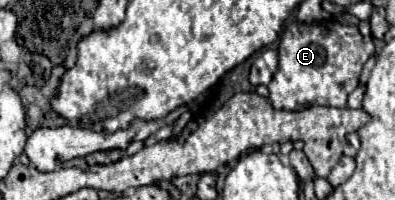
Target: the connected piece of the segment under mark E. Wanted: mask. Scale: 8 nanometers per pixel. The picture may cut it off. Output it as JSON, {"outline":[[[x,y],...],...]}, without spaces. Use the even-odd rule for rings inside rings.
{"outline":[[[335,20],[329,22],[291,22],[283,36],[281,36],[281,46],[279,46],[279,70],[275,72],[273,80],[269,82],[269,100],[273,108],[281,110],[299,110],[305,106],[333,106],[333,108],[343,108],[347,96],[359,86],[359,74],[363,64],[367,62],[369,56],[375,54],[375,44],[369,38],[363,38],[359,28],[355,24],[341,24]]]}

